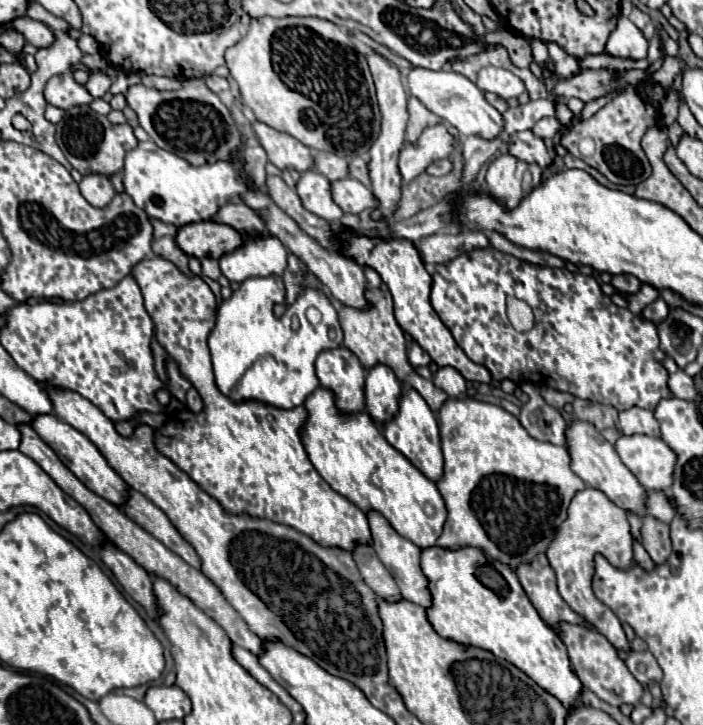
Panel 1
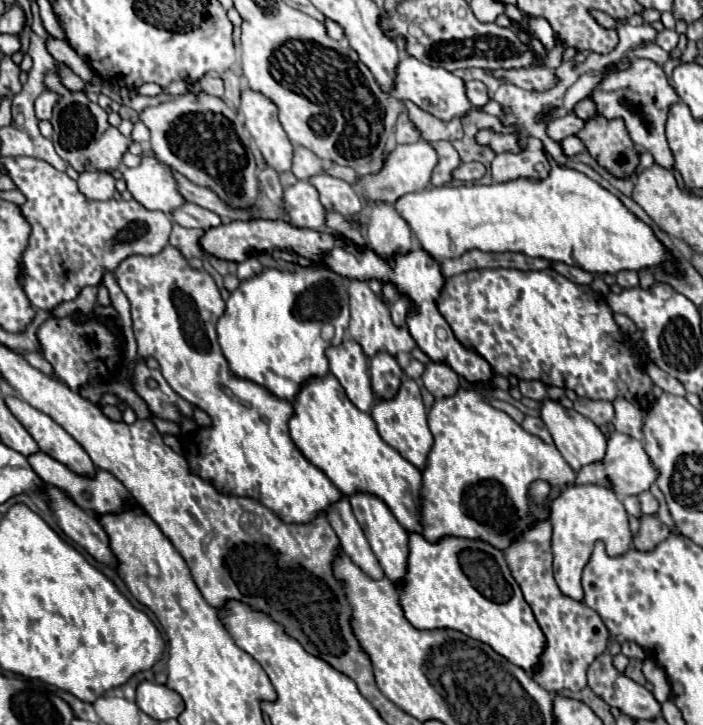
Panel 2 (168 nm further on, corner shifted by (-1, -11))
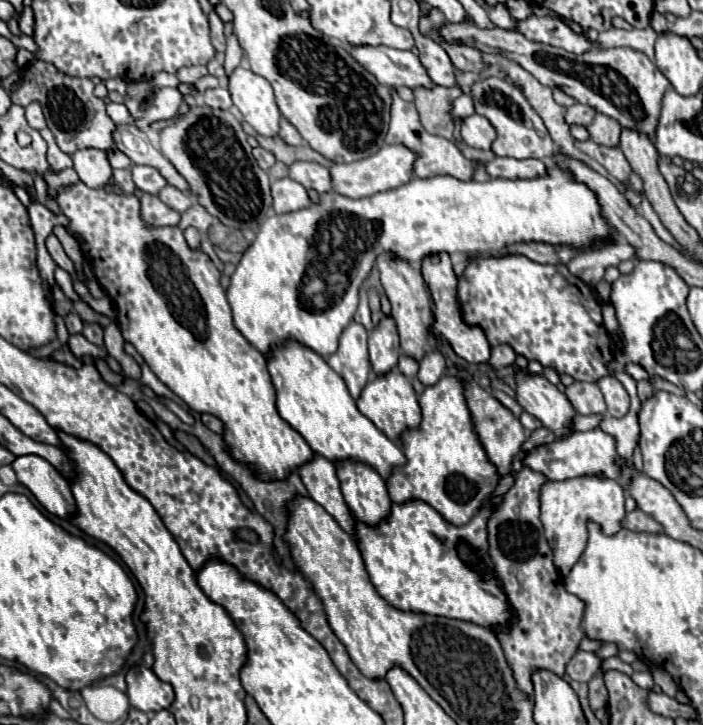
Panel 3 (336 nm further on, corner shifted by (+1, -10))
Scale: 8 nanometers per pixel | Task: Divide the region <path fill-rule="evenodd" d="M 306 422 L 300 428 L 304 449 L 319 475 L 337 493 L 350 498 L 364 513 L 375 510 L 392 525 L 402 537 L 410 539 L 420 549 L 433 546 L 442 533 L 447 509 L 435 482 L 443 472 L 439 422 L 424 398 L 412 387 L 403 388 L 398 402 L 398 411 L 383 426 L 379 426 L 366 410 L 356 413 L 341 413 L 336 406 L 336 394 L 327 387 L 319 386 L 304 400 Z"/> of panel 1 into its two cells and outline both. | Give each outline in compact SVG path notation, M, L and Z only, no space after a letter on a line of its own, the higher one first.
M319 386L304 400L306 408L306 422L300 428L300 435L304 449L319 475L337 493L350 498L364 513L375 510L392 525L402 537L410 539L420 549L433 546L442 533L443 522L446 521L447 509L443 504L442 495L436 488L435 481L428 479L422 471L412 465L400 451L394 449L384 434L381 426L372 420L366 410L356 413L341 413L336 406L336 394L327 387Z
M412 387L403 388L398 402L398 411L386 424L381 426L382 434L394 449L400 451L414 467L422 471L431 481L438 481L443 472L439 422L424 398Z

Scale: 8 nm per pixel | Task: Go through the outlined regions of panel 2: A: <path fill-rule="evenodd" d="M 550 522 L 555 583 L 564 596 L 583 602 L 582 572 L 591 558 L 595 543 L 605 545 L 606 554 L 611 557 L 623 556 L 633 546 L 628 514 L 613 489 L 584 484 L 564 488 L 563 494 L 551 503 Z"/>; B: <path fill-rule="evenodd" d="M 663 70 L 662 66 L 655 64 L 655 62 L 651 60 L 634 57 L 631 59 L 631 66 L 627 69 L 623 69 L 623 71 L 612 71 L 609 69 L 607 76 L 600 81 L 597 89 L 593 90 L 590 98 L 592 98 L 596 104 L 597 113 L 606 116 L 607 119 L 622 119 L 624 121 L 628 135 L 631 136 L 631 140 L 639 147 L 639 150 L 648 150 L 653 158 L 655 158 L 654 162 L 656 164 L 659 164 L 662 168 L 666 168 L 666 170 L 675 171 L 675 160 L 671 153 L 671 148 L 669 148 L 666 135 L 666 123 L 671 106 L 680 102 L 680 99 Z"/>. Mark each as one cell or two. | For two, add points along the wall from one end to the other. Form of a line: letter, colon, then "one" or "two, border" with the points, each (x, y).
A: one
B: one

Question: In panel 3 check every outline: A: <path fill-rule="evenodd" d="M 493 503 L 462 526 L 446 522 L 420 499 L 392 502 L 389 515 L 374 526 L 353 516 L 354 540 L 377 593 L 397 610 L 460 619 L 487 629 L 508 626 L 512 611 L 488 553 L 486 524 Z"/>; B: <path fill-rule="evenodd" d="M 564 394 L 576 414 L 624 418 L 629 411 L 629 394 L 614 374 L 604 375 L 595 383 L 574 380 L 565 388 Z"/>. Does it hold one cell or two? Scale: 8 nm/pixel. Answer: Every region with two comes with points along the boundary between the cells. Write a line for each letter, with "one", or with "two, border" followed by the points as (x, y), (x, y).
A: one
B: two, border (596, 382), (606, 406), (606, 414)

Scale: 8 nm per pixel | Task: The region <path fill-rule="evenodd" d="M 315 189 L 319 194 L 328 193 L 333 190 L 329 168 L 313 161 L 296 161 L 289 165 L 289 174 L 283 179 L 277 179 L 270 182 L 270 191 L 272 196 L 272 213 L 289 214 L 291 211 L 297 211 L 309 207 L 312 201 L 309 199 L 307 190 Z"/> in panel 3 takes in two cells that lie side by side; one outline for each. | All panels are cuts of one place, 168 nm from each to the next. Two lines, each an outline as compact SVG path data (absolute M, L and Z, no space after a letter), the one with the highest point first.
M296 161L289 165L288 177L301 183L305 189L315 189L319 194L333 190L329 168L313 161Z
M288 176L270 182L272 213L289 214L291 211L309 207L312 201L307 190L301 183L293 181Z

